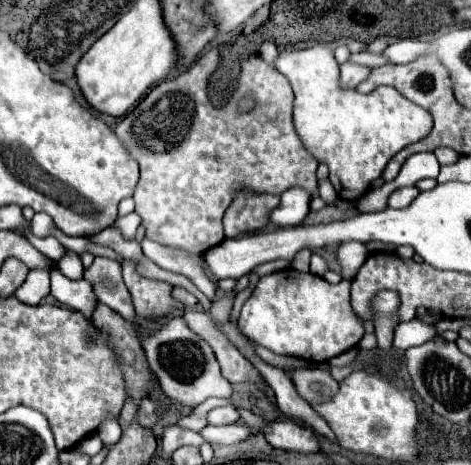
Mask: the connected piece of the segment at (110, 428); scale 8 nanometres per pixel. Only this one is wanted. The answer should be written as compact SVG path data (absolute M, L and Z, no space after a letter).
M109 417L109 419L103 419L99 429L97 429L97 435L103 439L103 443L109 447L109 445L115 445L121 437L121 425L115 417Z

